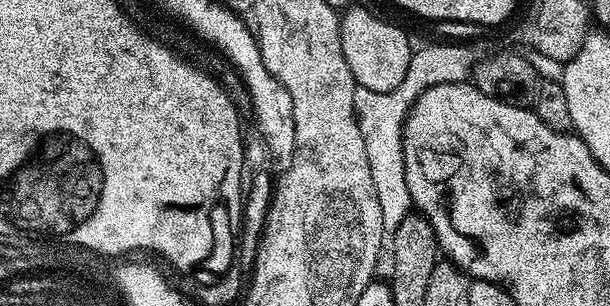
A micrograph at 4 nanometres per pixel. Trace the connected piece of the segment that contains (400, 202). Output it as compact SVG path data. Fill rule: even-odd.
M435 40L413 51L406 77L392 92L366 90L358 86L354 94L356 121L362 132L366 156L370 161L370 174L381 207L385 231L396 229L402 219L411 215L413 202L405 180L405 156L402 154L404 122L413 103L432 86L458 84L467 81L480 60L491 55L491 47L478 47L464 42Z

